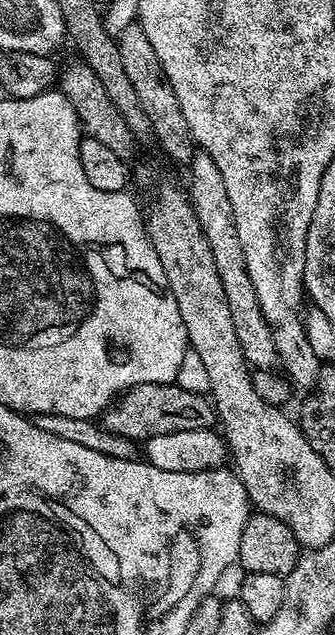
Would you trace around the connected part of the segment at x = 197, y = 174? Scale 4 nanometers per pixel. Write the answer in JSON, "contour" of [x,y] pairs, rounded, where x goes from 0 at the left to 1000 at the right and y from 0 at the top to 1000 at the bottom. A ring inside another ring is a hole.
{"contour":[[[594,235],[573,243],[573,255],[558,258],[555,269],[561,313],[573,320],[579,342],[591,342],[591,354],[603,354],[627,398],[639,398],[639,417],[651,417],[651,436],[663,436],[663,455],[675,455],[675,474],[687,474],[687,499],[699,499],[699,518],[710,524],[710,539],[722,542],[722,556],[743,580],[815,583],[830,567],[812,513],[770,480],[770,461],[758,461],[758,447],[746,444],[746,430],[734,425],[734,398],[722,398],[722,380],[710,380],[699,329],[687,324],[687,309],[675,306],[675,285],[663,285],[651,260],[639,260],[630,247]]]}

